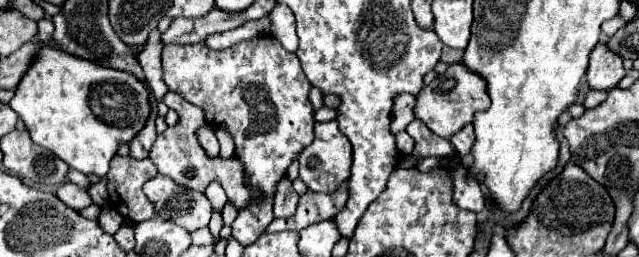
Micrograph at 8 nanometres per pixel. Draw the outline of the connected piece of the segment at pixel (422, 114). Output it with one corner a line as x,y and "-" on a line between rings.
453,63
445,73
437,75
429,85
421,89
413,113
415,119
423,121
435,135
449,139
461,127
473,123
473,113
487,107
489,107
489,95
485,95
485,81
481,81
481,77
473,77
473,73
465,69
465,65

